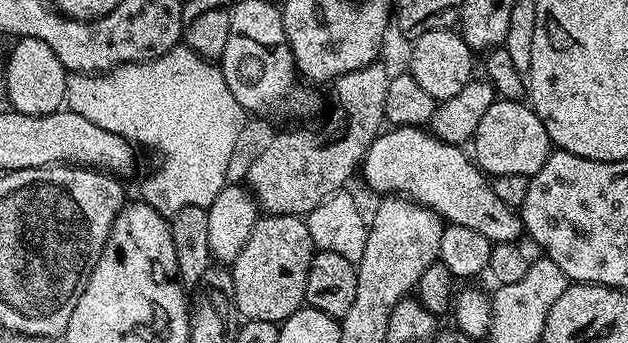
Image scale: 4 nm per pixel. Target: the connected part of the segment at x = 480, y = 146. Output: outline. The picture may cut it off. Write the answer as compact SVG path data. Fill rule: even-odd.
M496 98L489 106L485 117L473 138L473 159L480 171L488 176L496 175L536 175L551 155L553 144L541 117L537 117L534 107L518 99Z

